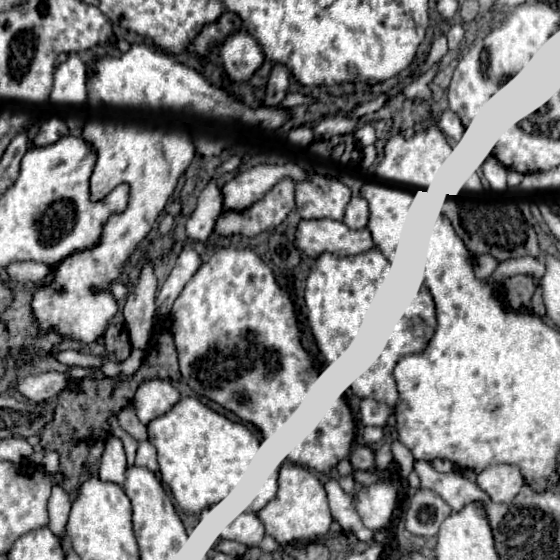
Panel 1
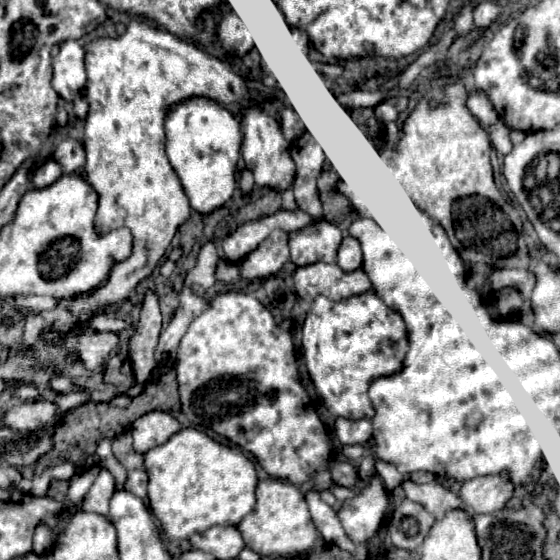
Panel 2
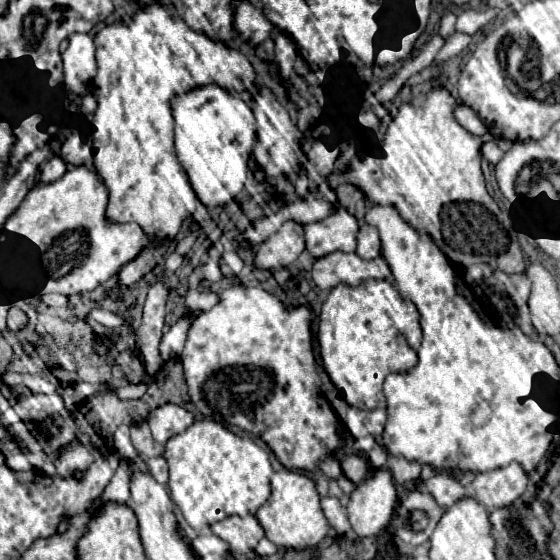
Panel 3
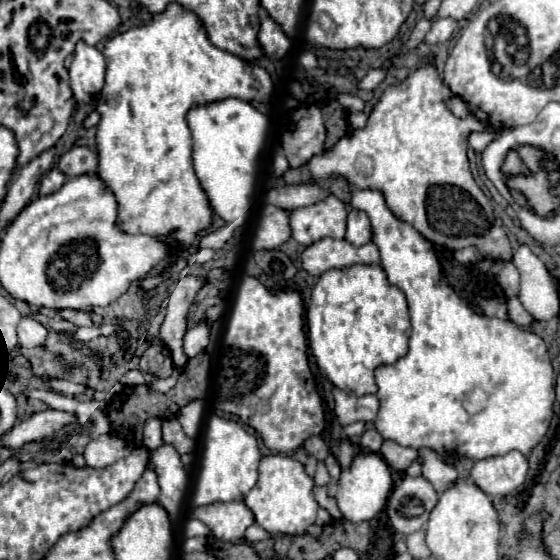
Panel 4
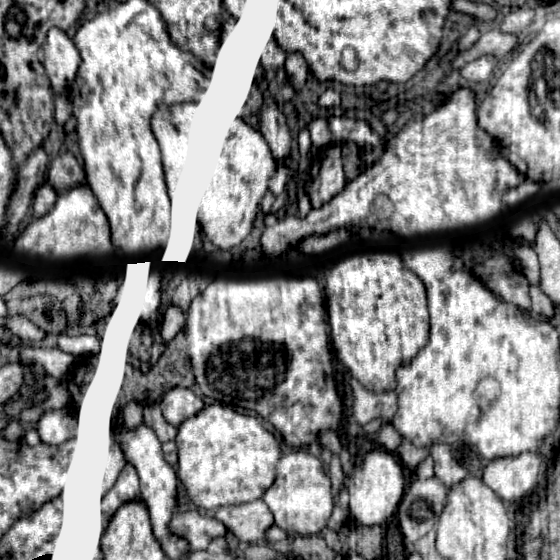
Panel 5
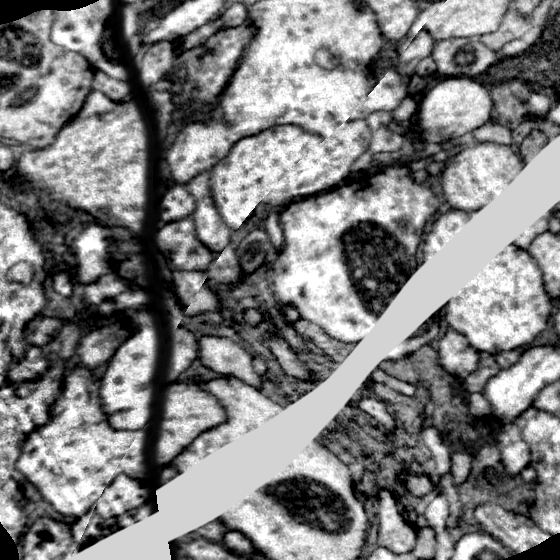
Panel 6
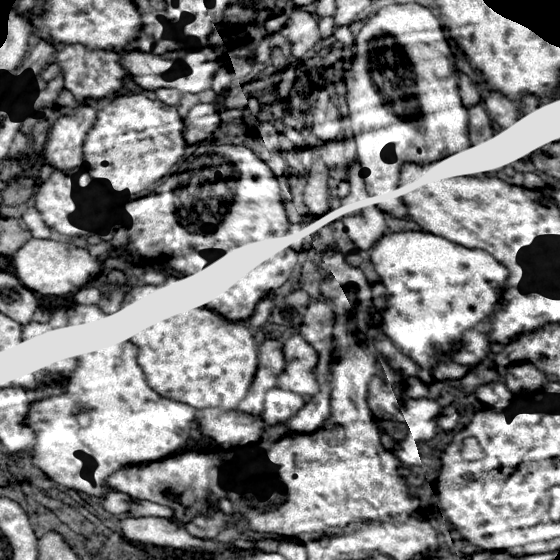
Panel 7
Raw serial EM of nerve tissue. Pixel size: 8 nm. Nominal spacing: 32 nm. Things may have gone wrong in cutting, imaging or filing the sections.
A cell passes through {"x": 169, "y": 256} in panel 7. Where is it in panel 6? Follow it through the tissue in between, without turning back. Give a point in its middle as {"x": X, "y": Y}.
{"x": 347, "y": 252}

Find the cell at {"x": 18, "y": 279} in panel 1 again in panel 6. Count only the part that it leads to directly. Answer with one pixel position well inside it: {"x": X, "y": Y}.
{"x": 369, "y": 485}

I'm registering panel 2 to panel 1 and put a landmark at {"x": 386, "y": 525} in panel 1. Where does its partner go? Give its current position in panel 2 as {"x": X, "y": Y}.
{"x": 372, "y": 539}

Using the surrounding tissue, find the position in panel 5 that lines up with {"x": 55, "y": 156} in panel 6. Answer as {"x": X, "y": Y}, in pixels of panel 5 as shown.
{"x": 464, "y": 121}

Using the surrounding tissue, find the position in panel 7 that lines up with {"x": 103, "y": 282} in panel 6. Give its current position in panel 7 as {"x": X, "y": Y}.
{"x": 419, "y": 395}

